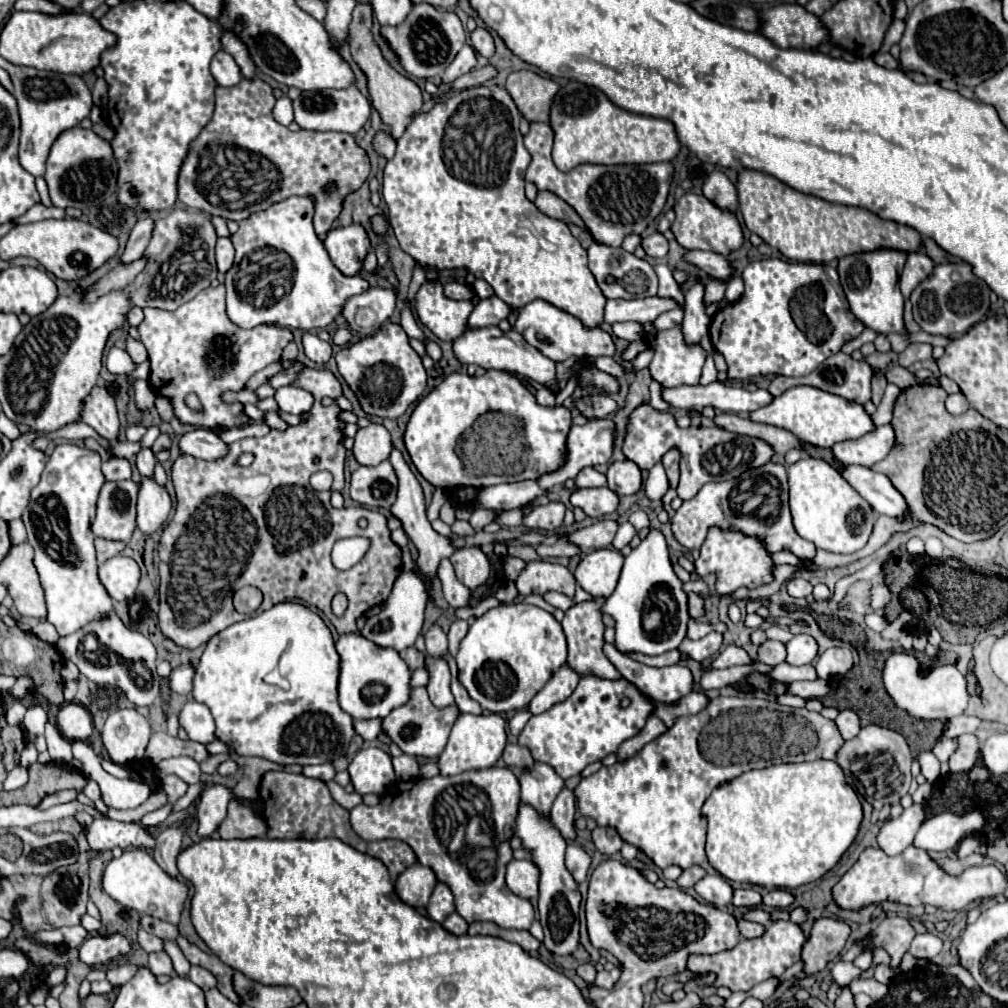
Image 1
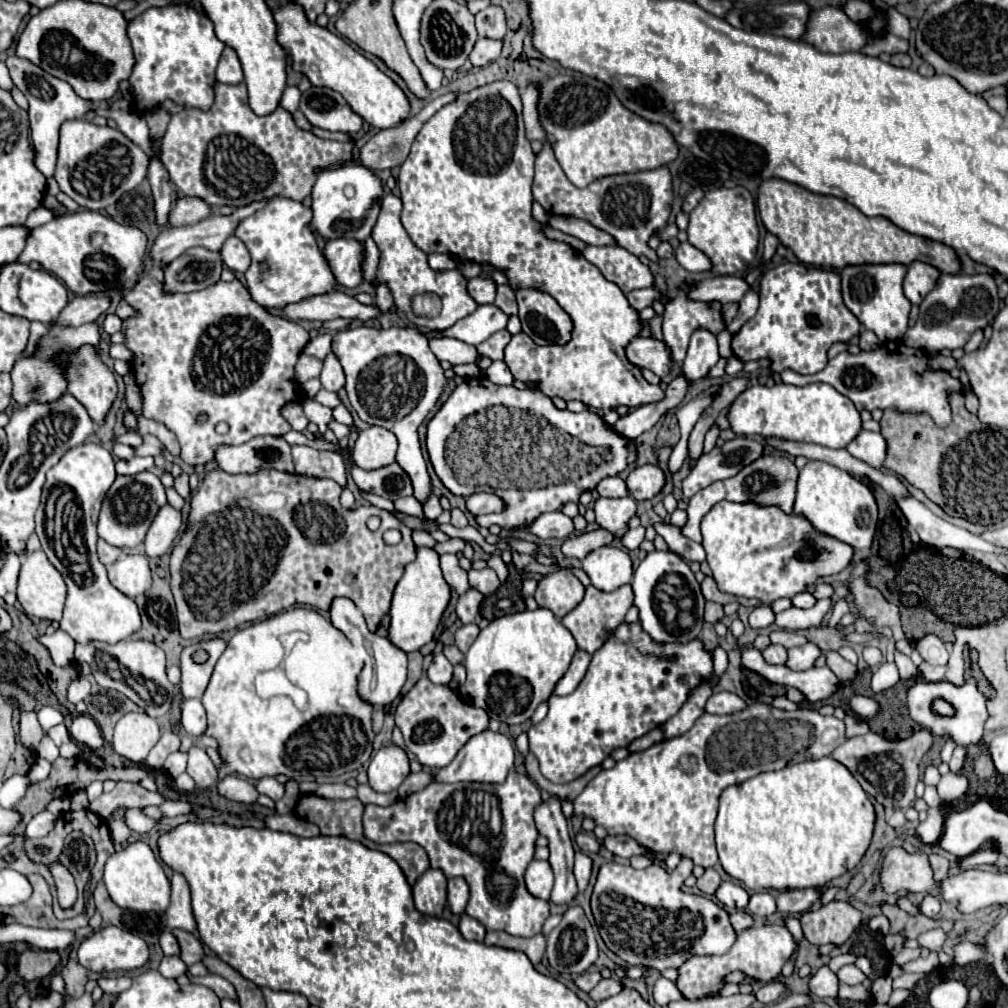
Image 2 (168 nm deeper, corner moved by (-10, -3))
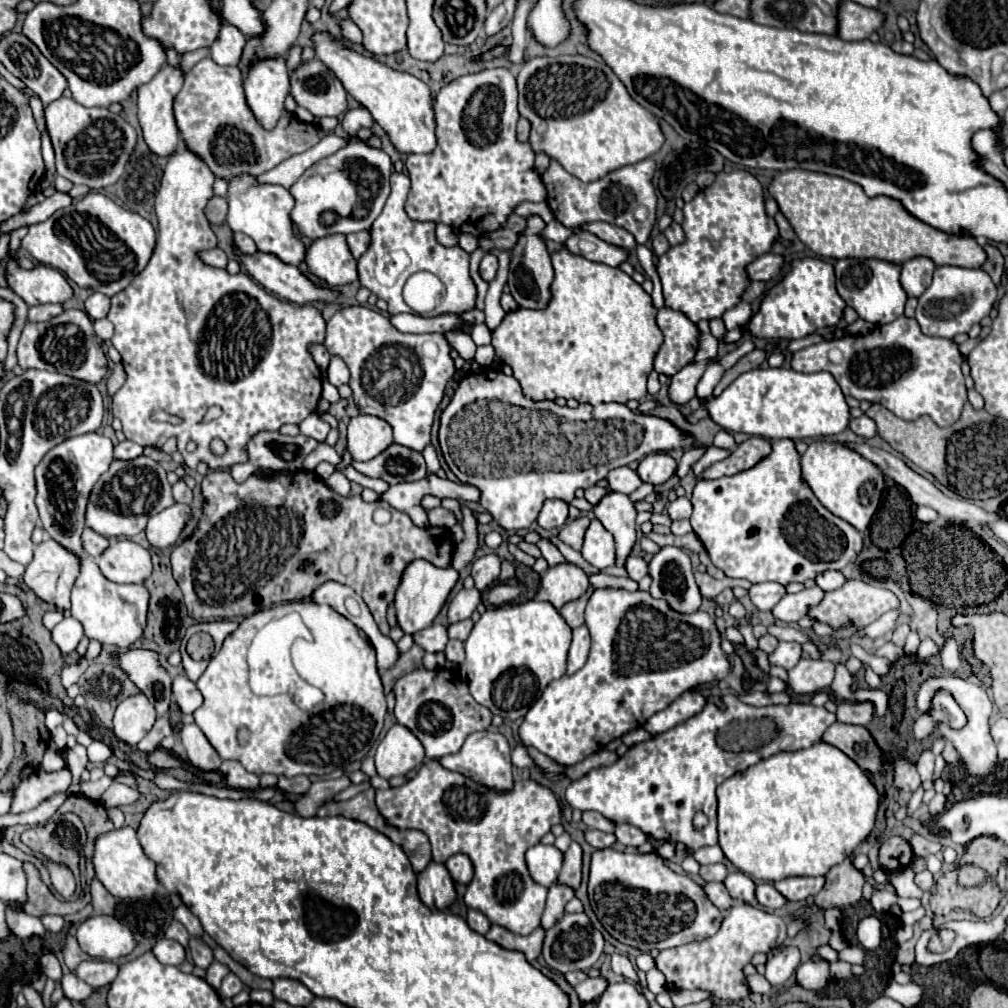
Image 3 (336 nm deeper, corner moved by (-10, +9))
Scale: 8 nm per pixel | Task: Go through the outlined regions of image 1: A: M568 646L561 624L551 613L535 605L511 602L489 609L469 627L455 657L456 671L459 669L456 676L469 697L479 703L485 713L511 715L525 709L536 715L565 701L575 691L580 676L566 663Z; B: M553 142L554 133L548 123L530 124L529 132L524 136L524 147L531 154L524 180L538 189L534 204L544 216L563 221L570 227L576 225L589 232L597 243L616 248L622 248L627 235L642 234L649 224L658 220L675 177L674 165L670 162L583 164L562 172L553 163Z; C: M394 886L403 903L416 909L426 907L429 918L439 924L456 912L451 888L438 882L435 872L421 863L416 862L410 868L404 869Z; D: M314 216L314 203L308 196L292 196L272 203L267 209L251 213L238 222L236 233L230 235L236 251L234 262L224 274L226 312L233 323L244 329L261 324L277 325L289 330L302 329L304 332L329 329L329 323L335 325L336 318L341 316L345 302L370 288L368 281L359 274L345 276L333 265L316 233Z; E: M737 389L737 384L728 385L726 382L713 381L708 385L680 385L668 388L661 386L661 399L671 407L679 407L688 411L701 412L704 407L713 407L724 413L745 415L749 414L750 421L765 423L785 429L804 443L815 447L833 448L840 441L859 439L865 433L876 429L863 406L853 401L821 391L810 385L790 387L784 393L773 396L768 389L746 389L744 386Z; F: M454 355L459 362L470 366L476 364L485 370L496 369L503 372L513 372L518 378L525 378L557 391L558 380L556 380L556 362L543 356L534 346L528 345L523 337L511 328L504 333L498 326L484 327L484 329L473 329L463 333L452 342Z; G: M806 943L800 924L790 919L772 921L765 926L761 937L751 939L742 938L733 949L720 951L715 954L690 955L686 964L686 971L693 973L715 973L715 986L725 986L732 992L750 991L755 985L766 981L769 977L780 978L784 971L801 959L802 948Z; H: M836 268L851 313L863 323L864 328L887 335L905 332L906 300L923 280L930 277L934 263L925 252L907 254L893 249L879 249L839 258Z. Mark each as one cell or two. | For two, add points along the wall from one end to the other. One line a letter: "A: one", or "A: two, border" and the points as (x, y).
A: two, border (565, 663), (560, 665), (535, 693), (527, 705), (528, 709)
B: two, border (538, 191), (549, 190), (562, 198), (575, 211), (588, 231)
C: two, border (438, 882), (432, 889), (426, 906)
D: one
E: two, border (774, 396), (766, 404), (748, 413)
F: one
G: one
H: two, border (908, 254), (898, 277), (900, 292), (906, 299)

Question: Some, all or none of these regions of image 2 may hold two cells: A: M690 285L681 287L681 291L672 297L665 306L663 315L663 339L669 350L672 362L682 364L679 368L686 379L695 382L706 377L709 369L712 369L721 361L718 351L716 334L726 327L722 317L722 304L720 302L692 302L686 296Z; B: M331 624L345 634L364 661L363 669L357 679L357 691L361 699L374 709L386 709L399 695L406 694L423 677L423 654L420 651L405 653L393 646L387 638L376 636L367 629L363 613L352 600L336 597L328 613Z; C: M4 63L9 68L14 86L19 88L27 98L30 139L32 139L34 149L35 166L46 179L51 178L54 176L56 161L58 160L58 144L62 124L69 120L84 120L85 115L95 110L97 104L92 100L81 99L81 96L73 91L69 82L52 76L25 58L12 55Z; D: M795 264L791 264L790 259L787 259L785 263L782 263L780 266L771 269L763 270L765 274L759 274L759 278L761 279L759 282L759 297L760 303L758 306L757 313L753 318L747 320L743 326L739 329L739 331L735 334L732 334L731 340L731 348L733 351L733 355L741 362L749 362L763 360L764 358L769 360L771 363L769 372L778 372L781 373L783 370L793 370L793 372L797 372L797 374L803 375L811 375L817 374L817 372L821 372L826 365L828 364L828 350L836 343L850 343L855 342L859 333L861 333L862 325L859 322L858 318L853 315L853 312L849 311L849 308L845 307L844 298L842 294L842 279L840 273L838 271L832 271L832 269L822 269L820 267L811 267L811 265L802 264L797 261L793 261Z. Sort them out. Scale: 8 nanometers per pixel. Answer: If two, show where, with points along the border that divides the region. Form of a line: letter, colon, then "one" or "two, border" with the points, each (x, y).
A: two, border (715, 334), (706, 327), (699, 326), (689, 336), (682, 363)
B: two, border (408, 653), (407, 675), (402, 689), (403, 692)
C: one
D: one

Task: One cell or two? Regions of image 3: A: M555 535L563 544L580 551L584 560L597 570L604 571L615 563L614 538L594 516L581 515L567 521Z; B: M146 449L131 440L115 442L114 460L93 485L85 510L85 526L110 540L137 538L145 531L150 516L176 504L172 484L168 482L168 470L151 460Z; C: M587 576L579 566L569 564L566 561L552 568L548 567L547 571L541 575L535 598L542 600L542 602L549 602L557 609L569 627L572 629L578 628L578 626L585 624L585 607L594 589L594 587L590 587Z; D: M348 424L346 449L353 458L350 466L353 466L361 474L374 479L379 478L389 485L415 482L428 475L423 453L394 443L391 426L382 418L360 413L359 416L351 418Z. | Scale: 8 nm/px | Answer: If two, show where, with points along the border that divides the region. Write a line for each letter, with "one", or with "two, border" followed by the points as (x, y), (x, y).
A: two, border (590, 516), (589, 523), (584, 531), (580, 551)
B: two, border (146, 453), (132, 459), (114, 459)
C: two, border (590, 587), (582, 596), (563, 604), (557, 610)
D: two, border (393, 443), (371, 459), (353, 461)

